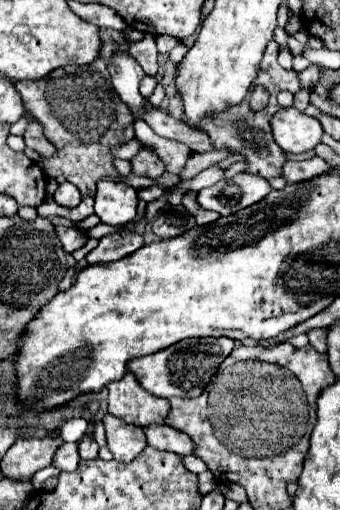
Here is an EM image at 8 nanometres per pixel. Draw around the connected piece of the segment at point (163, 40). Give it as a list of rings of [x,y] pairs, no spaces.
[[[159,35],[155,39],[157,39],[157,51],[163,55],[167,55],[175,45],[179,45],[179,39],[173,39],[169,35]]]

